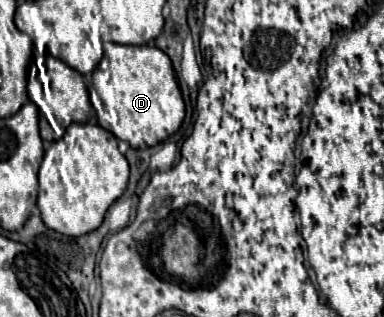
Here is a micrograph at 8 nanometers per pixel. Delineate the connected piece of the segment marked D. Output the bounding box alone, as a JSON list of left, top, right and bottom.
[92,42,186,148]

